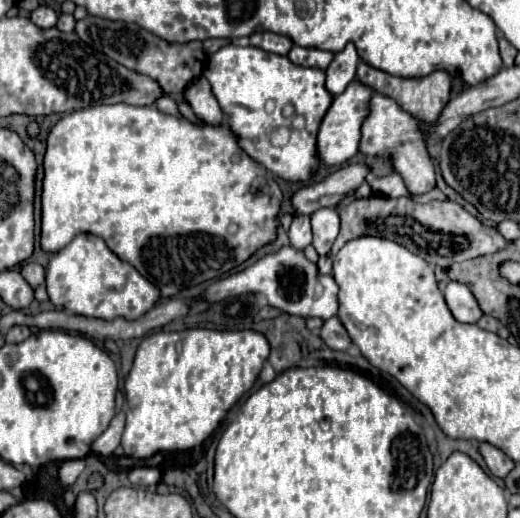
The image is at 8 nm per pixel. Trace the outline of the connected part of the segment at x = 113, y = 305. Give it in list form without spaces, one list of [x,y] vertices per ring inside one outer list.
[[[89,233],[77,235],[65,249],[51,257],[47,267],[47,293],[53,305],[59,305],[69,313],[105,321],[113,321],[117,317],[127,321],[139,319],[151,311],[161,297],[159,289],[141,277],[133,265],[121,261],[113,251],[107,249],[101,237]]]

